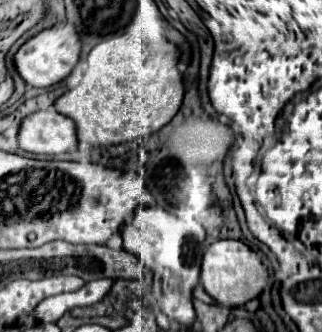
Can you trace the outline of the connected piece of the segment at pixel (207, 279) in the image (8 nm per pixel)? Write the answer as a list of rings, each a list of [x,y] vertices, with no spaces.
[[[220,240],[212,246],[208,246],[208,250],[204,254],[200,282],[206,288],[206,292],[218,302],[218,306],[238,308],[238,306],[246,304],[248,300],[258,298],[264,292],[264,288],[268,284],[268,268],[262,264],[260,256],[244,242]]]

